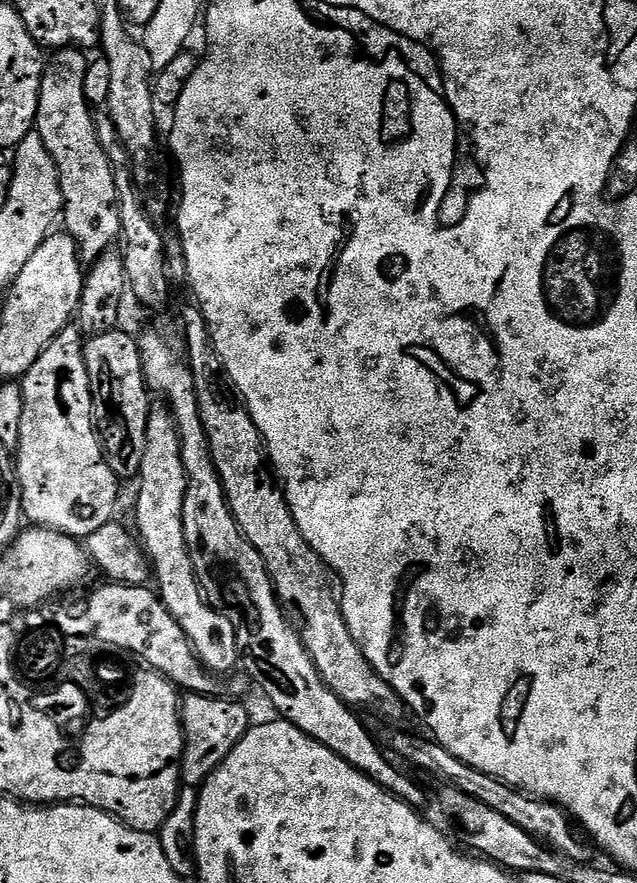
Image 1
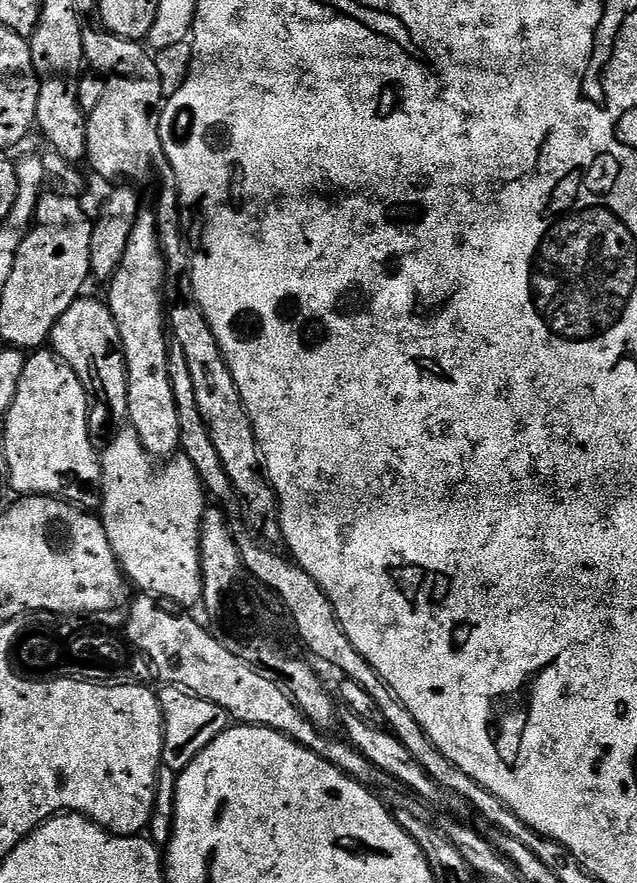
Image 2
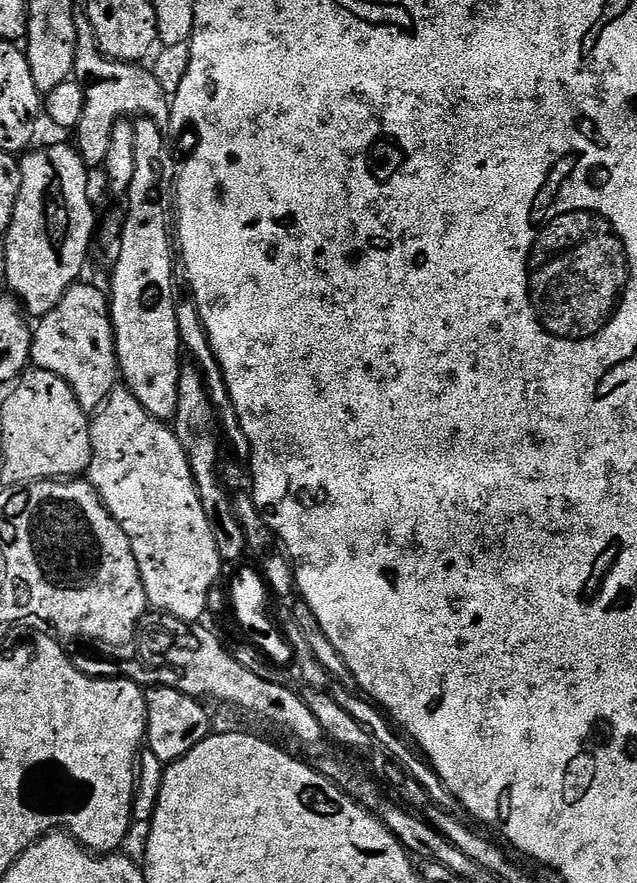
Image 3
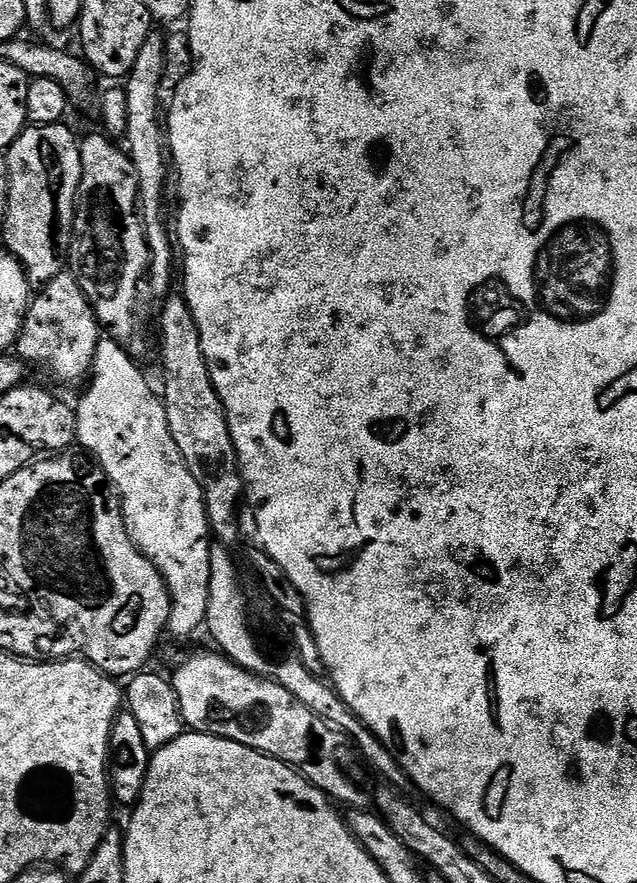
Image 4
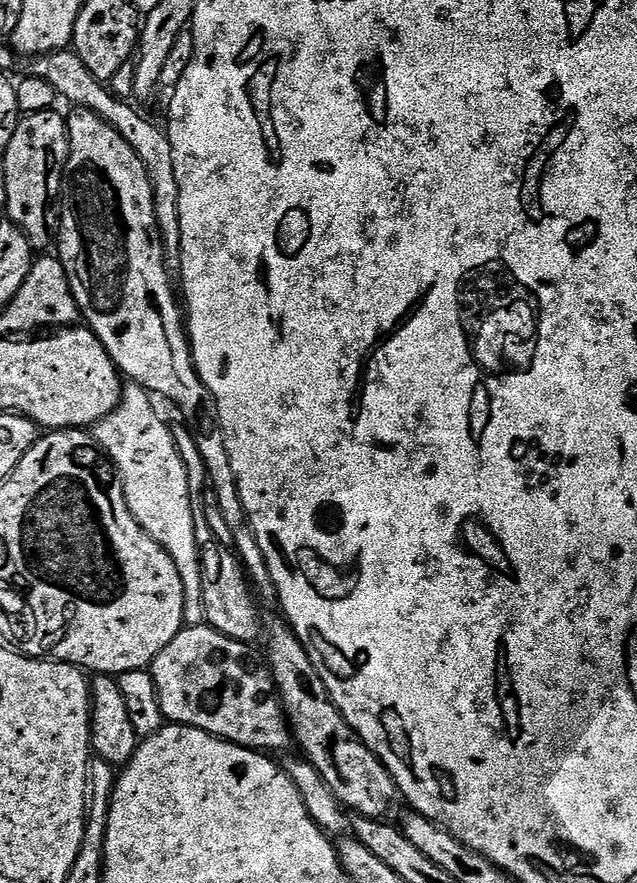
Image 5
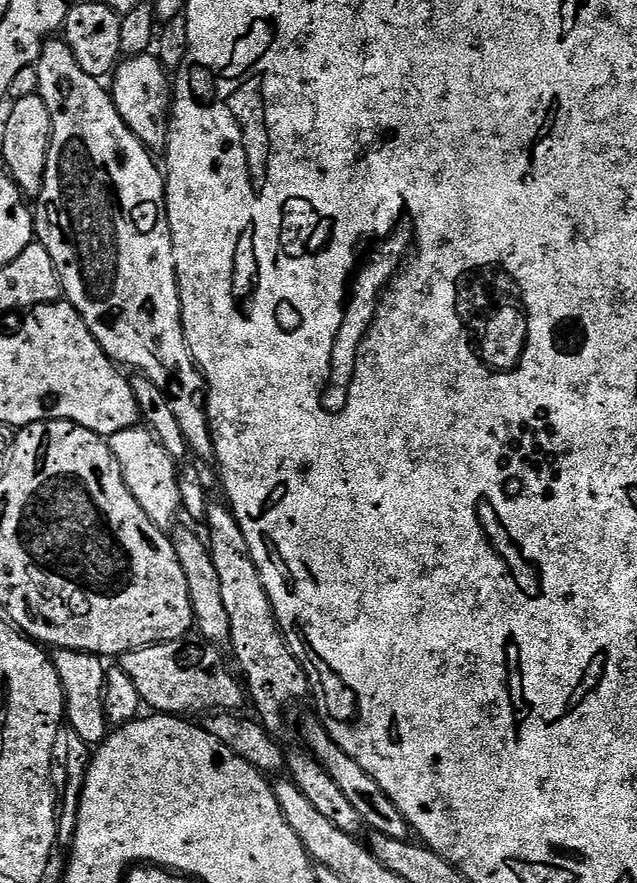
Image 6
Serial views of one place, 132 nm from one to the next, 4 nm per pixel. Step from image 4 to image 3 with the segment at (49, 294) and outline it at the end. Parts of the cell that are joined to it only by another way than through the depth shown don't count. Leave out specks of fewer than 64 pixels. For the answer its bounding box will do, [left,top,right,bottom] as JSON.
[32,282,118,413]

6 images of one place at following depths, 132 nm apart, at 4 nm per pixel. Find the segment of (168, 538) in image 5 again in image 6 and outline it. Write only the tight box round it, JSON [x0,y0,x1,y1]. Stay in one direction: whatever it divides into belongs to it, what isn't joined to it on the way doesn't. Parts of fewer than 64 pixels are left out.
[107,426,182,529]

